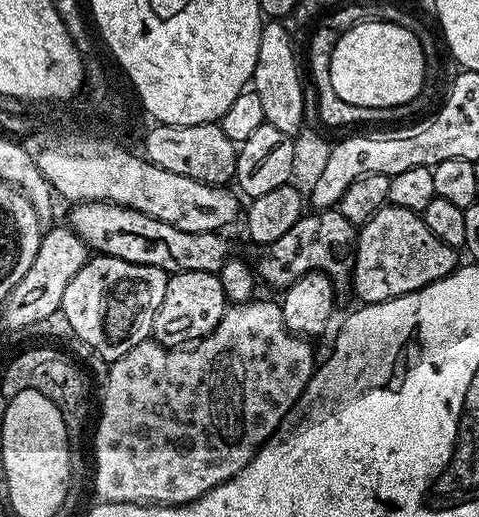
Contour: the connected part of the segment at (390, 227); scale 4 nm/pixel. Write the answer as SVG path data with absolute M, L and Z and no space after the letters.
M393 205L381 207L356 231L352 288L358 294L357 302L383 303L424 289L458 270L458 255L455 248L444 245L440 237L432 234L419 212Z

